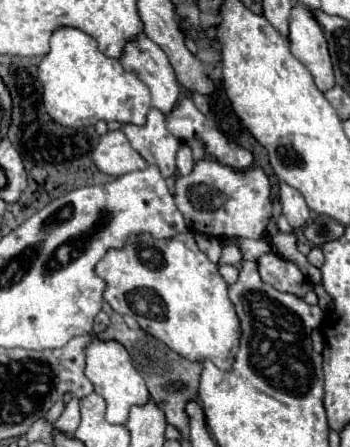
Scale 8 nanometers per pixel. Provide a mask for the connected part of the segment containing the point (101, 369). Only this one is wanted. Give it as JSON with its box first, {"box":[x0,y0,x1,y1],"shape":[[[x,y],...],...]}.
{"box":[86,339,148,425],"shape":[[[94,339],[86,347],[86,377],[94,385],[94,391],[106,399],[106,421],[120,425],[128,421],[128,411],[132,405],[144,405],[148,401],[148,389],[136,367],[132,365],[132,359],[128,357],[128,351],[118,341],[100,341]]]}

